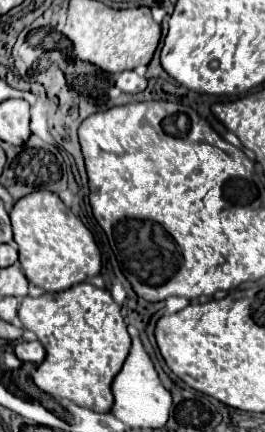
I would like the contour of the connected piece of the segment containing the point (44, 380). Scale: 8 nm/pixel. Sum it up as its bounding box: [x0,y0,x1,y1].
[19,279,131,411]

